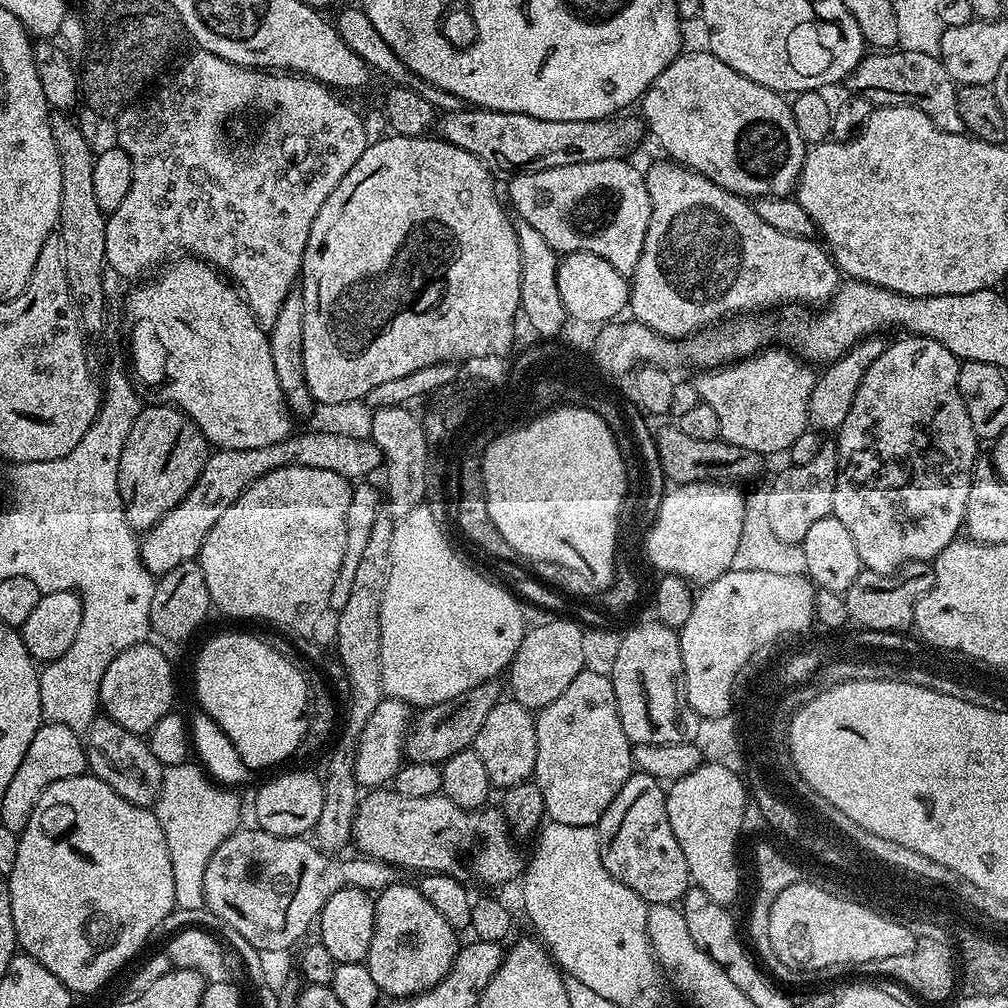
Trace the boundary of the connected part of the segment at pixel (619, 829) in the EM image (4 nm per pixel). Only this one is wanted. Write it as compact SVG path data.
M639 770L618 790L618 798L606 806L599 824L595 825L600 836L602 866L618 882L630 886L645 904L676 904L683 900L690 887L686 854L670 830L666 814L666 788L655 776Z

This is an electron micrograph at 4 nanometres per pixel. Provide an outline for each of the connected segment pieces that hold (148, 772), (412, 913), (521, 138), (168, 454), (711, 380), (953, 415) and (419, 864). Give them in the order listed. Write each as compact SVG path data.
M98 716L86 734L86 751L91 775L106 782L131 804L151 807L161 788L164 766L150 753L147 741L112 719Z
M403 882L392 884L379 892L375 902L376 917L366 963L370 970L370 978L374 978L381 993L388 998L407 998L430 990L438 982L442 982L442 978L446 978L446 974L452 971L452 963L456 961L457 929L452 928L450 922L446 922L446 918L442 918L442 914L434 910L434 906L430 906L430 902L422 898L419 887L413 885L411 888Z
M472 106L459 112L443 113L435 121L434 132L447 144L458 146L485 161L489 169L515 174L631 157L631 152L643 142L644 136L646 140L646 125L639 115L628 115L632 114L617 114L601 120L554 122L530 114L491 112L489 108Z
M156 402L151 406L153 408L141 407L134 426L130 426L130 434L122 446L122 458L118 462L118 494L122 498L126 522L136 534L143 534L154 527L167 512L178 506L178 502L182 502L182 498L186 498L194 482L198 482L198 474L202 474L202 466L210 455L208 441L191 418L171 404Z
M757 351L727 366L711 369L710 374L701 375L704 377L695 381L695 386L701 401L708 404L710 410L714 410L714 414L718 416L719 439L761 454L769 454L768 452L784 454L794 442L794 438L798 438L798 434L809 431L808 403L816 385L817 373L803 359L795 360L788 352L764 351Z
M928 336L903 337L905 340L896 340L889 343L862 378L858 390L854 394L854 402L850 402L850 414L846 414L846 422L835 433L834 447L836 449L836 481L834 482L834 502L832 515L850 530L850 538L854 538L854 547L858 550L861 565L867 571L877 572L879 576L889 576L905 564L913 562L932 562L945 546L952 543L961 535L966 514L966 498L970 498L972 485L972 471L978 459L976 444L978 437L974 434L974 426L970 426L970 414L966 414L966 406L962 402L962 394L958 390L958 370L961 361L956 359L942 342L932 340Z
M372 790L361 799L359 809L352 823L352 840L361 848L365 857L373 860L384 860L386 863L395 866L397 869L413 868L416 874L431 874L433 872L444 872L448 876L453 876L465 882L473 882L477 880L480 884L504 884L507 880L512 880L521 875L522 862L520 866L520 852L516 849L517 841L514 839L513 833L510 831L507 822L504 820L504 813L499 807L485 806L469 811L467 808L458 806L454 802L450 802L450 798L443 794L437 794L430 798L402 798L402 794L398 794L394 790Z

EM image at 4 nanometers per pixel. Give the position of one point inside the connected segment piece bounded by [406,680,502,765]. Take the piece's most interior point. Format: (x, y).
(437, 733)

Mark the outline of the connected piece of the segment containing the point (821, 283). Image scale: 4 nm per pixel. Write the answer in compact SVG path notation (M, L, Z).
M667 162L668 164L656 164L652 169L647 169L644 172L644 181L646 182L646 190L650 194L650 202L652 203L652 213L650 214L650 222L648 223L648 229L646 230L646 242L642 246L642 258L638 258L638 266L632 272L630 277L630 312L633 312L635 323L644 324L648 327L651 332L656 332L660 336L665 338L684 338L689 334L695 333L701 326L711 326L721 318L731 317L733 314L752 314L757 310L755 308L772 308L775 304L779 306L808 306L804 304L820 304L823 305L825 302L831 301L835 297L841 283L842 276L838 271L835 264L832 262L831 256L828 255L827 251L819 243L815 244L816 240L809 238L804 239L802 237L792 237L790 234L782 233L779 230L774 230L774 227L767 225L755 212L753 205L749 203L745 197L735 196L733 192L727 192L722 186L718 186L712 180L708 180L701 172L693 172L691 168L686 168L682 164L675 162Z

